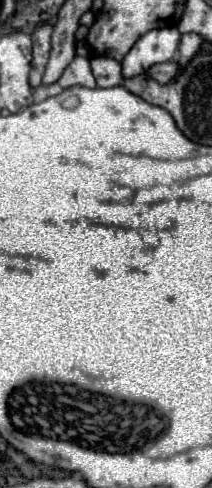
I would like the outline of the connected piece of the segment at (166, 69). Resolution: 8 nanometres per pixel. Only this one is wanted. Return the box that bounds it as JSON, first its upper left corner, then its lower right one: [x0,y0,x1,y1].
[148,60,178,84]

